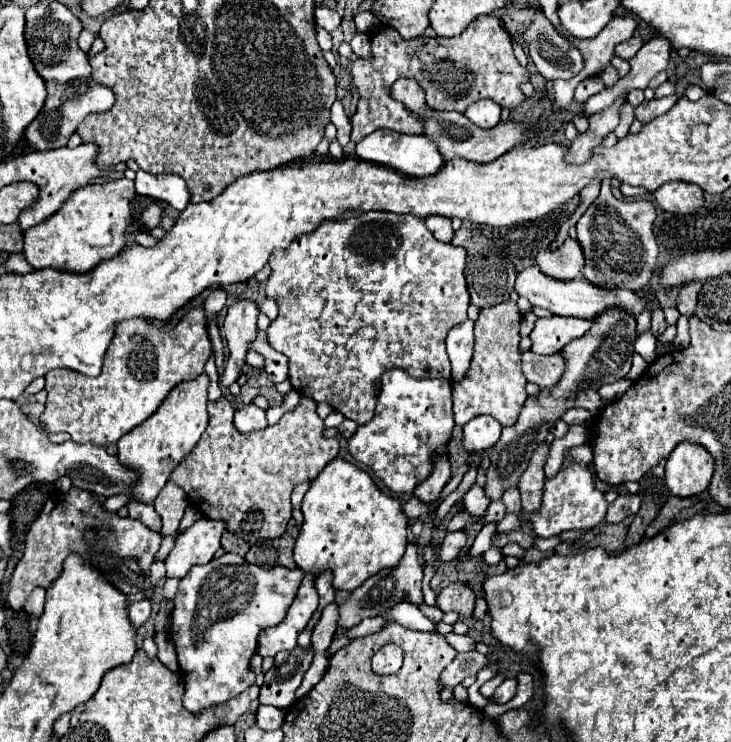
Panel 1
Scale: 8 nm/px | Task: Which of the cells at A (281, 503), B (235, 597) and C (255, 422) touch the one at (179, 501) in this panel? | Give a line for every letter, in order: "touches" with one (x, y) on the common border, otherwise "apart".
A: touches (181, 490)
B: apart
C: apart

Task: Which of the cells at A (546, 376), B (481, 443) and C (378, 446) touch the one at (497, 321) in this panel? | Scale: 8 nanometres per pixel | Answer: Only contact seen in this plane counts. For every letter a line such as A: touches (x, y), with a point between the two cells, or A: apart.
A: touches (521, 368)
B: touches (486, 415)
C: touches (451, 405)

